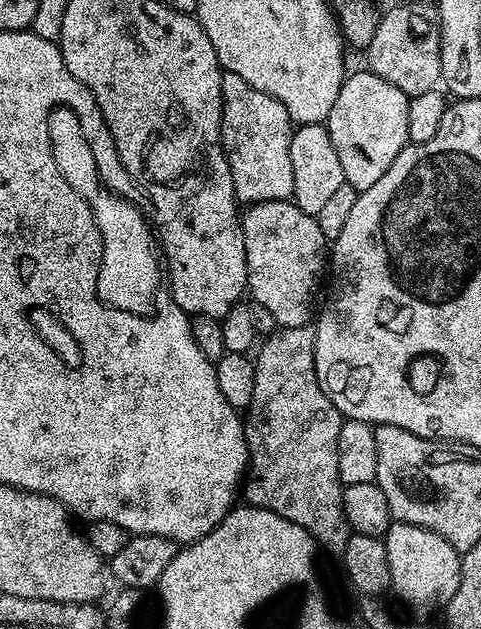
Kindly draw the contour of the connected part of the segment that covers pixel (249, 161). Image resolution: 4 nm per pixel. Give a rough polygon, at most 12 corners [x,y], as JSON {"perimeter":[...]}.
{"perimeter":[[224,72],[223,150],[244,206],[293,198],[284,105]]}

